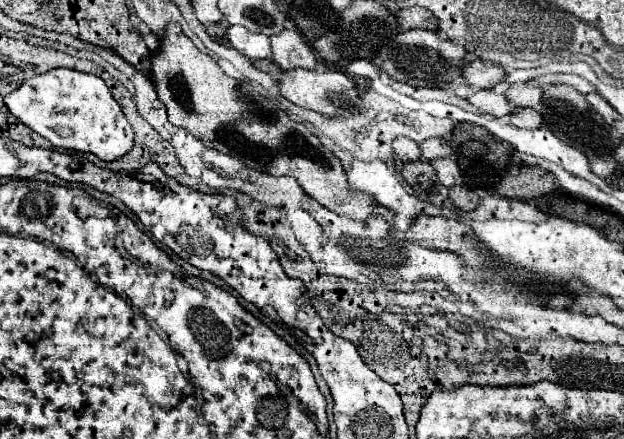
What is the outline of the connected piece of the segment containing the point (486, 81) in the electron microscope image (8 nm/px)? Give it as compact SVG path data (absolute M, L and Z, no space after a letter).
M473 60L463 66L463 76L473 88L485 90L485 88L495 88L497 84L501 84L505 80L505 70L495 62Z

